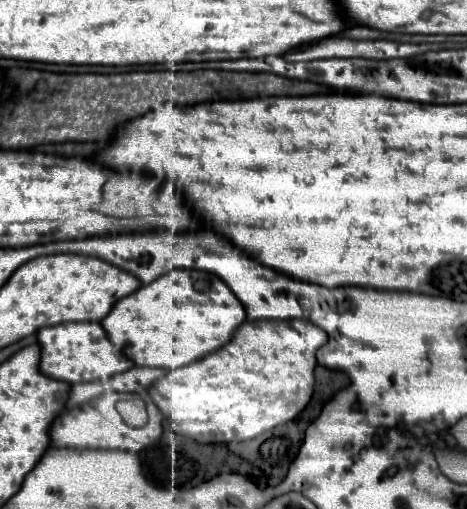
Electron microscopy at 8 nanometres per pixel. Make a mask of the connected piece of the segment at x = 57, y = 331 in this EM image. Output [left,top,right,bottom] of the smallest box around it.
[38,322,124,384]

